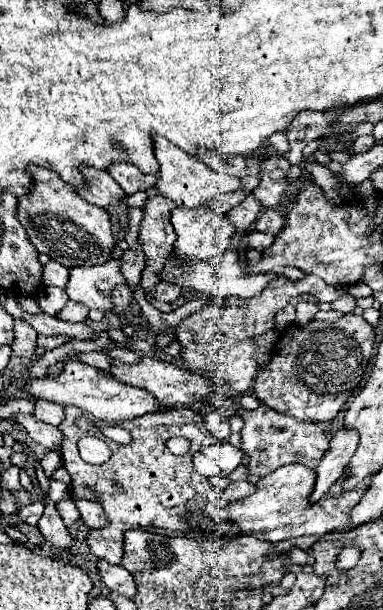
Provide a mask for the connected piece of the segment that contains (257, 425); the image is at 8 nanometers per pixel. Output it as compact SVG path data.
M262 405L256 411L246 411L242 407L238 407L238 409L240 409L242 419L246 421L240 435L242 435L242 451L250 457L248 473L266 477L266 475L274 473L278 467L290 465L290 463L300 463L310 469L318 467L320 459L324 457L324 453L328 449L328 437L316 423L300 421L290 415L282 415L266 405Z

